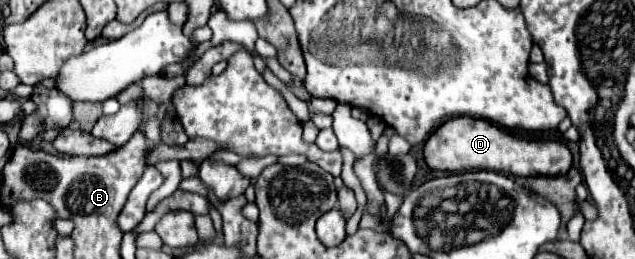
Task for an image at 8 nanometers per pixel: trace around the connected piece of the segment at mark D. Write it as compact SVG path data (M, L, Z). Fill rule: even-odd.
M449 118L443 122L423 146L425 162L431 170L495 170L513 176L559 176L571 168L571 152L561 142L535 142L515 138L495 124L481 118Z

